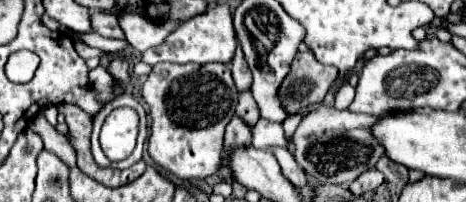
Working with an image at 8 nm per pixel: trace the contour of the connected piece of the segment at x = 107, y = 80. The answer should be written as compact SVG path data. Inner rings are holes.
M98 64L94 70L90 70L90 82L94 84L94 88L100 92L100 98L104 102L108 102L112 98L110 86L112 86L112 76L106 72L106 68L102 64Z

